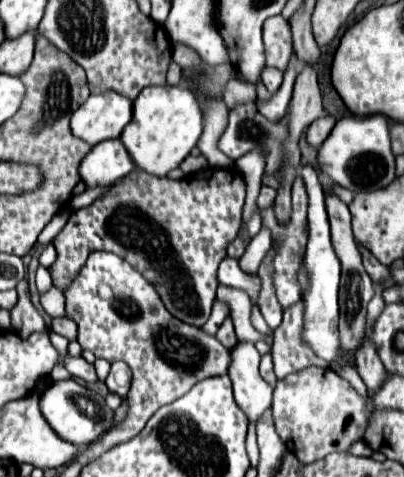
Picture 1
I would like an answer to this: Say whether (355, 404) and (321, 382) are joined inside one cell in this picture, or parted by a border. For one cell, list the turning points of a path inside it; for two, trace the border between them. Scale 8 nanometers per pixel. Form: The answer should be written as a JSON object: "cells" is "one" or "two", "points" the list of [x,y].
{"cells":"one","points":[[352,407]]}

